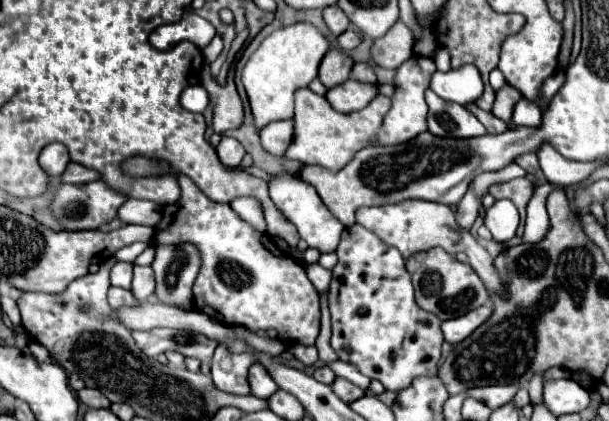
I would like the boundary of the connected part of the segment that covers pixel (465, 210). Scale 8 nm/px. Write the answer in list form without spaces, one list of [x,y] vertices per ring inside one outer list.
[[[469,189],[469,191],[465,193],[465,197],[461,199],[461,203],[457,205],[457,213],[455,213],[457,223],[459,223],[459,227],[461,227],[463,231],[469,231],[469,229],[471,229],[471,225],[473,225],[477,213],[479,213],[479,211],[477,211],[479,207],[481,207],[481,199],[475,199],[473,191]]]

